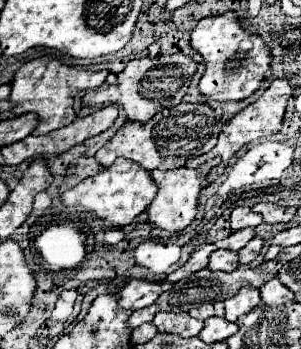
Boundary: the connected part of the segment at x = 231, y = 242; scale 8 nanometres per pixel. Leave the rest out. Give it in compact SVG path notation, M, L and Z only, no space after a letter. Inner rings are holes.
M243 228L243 230L237 230L237 232L233 232L231 236L227 236L227 238L223 238L223 240L213 242L213 246L237 252L237 250L241 250L253 236L255 236L255 230L253 230L253 228Z

